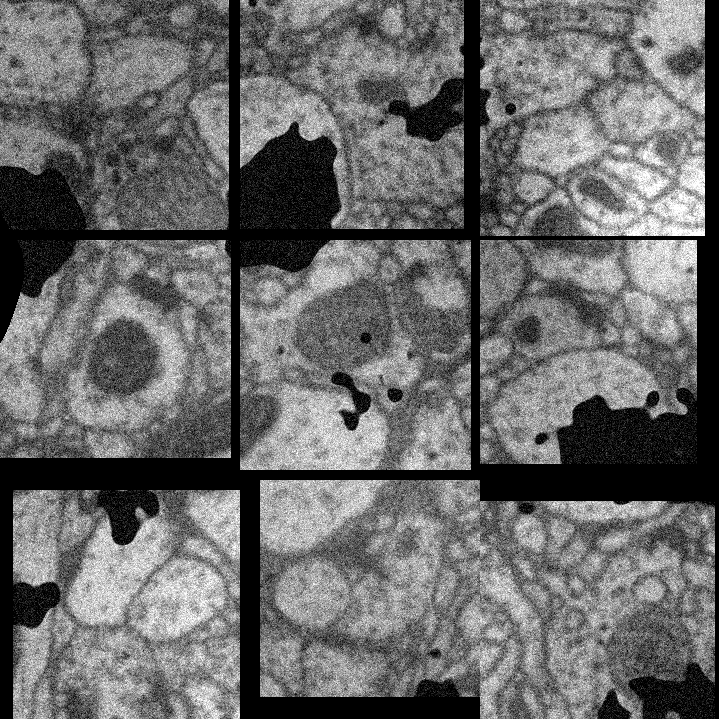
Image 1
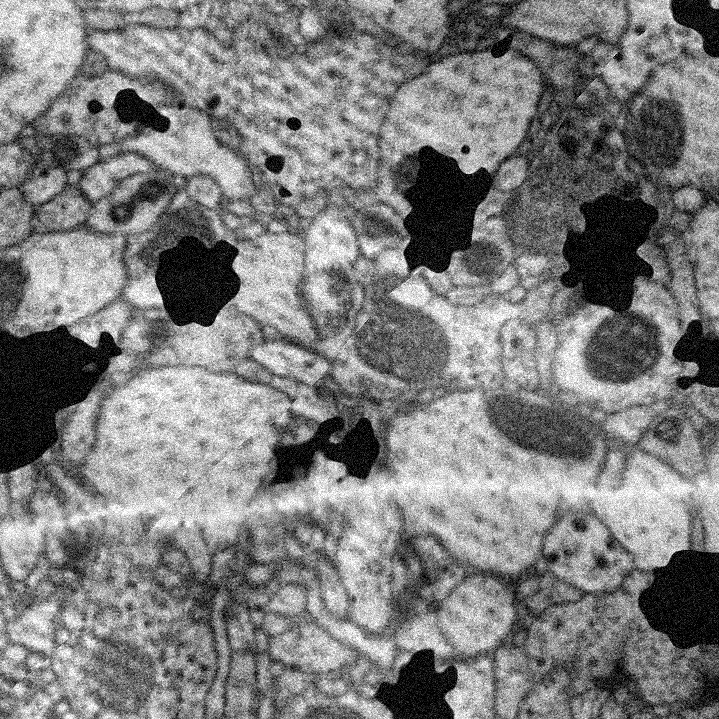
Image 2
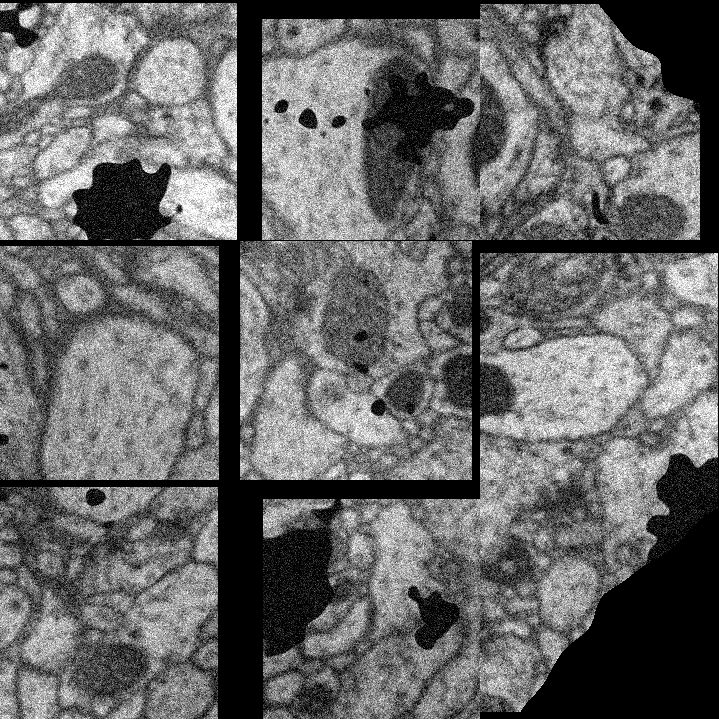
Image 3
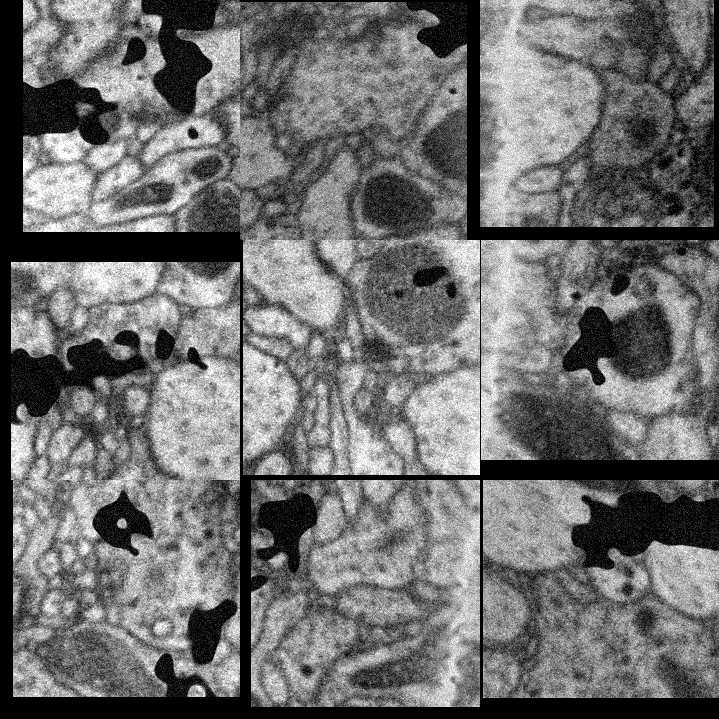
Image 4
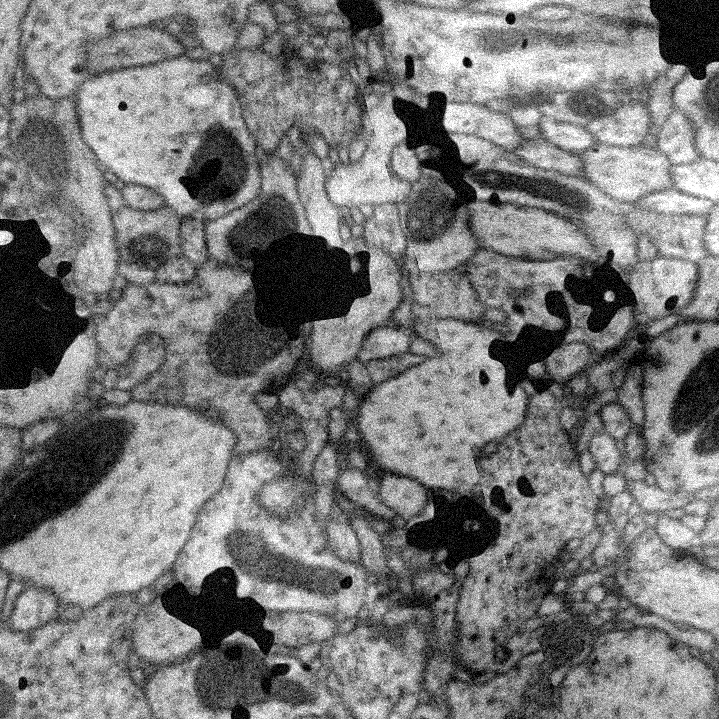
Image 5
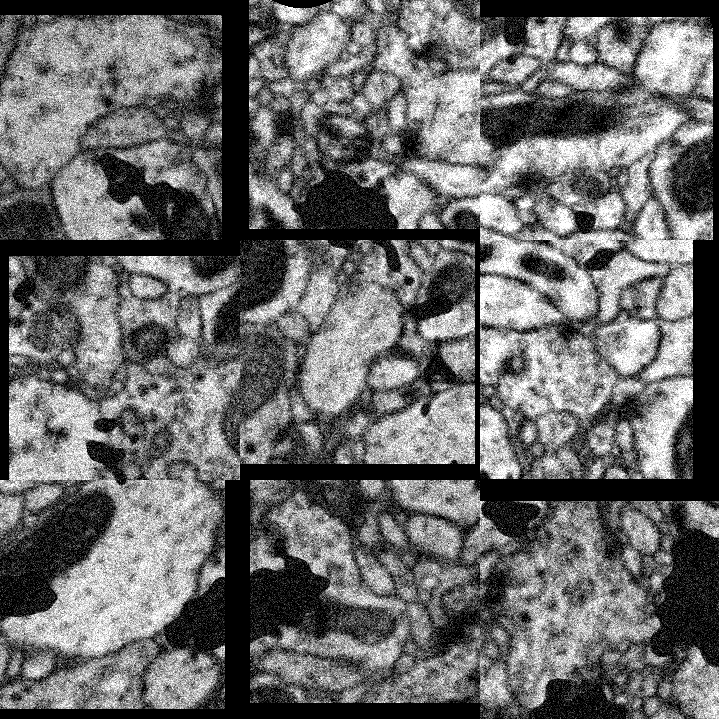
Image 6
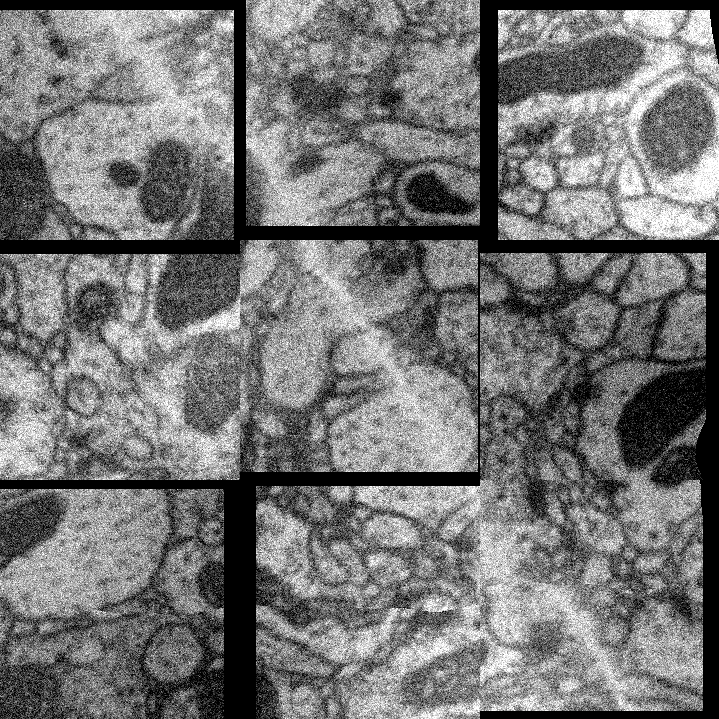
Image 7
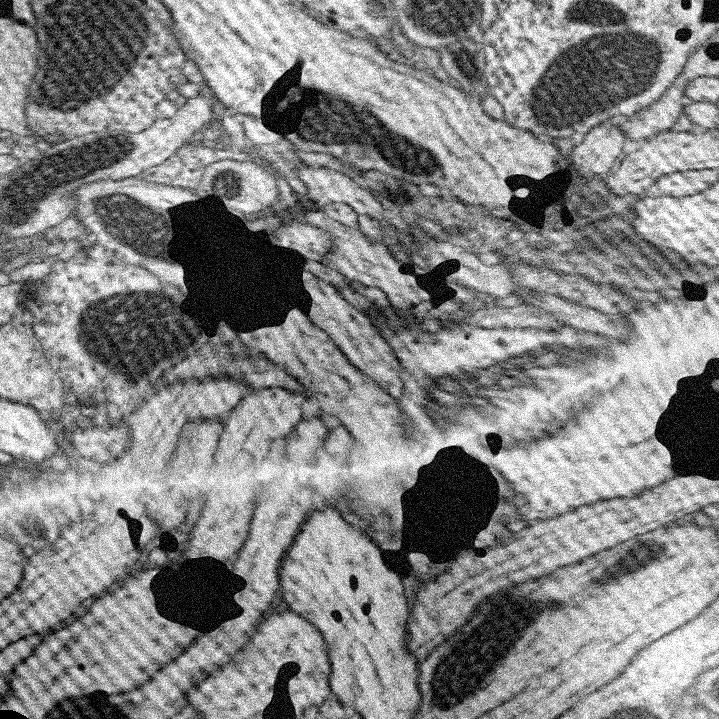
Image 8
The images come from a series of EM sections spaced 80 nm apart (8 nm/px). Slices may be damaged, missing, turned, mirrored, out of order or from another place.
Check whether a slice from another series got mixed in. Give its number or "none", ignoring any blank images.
8

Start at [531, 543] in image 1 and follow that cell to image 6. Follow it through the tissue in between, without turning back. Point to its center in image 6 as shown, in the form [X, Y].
[437, 537]

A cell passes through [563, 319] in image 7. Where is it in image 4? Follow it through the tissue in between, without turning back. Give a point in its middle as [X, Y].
[26, 335]

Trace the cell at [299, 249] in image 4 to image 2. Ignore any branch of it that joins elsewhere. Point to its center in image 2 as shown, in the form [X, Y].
[264, 283]

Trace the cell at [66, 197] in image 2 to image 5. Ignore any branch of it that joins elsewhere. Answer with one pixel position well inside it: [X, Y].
[540, 153]

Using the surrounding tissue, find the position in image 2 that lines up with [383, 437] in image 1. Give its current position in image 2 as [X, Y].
[384, 444]

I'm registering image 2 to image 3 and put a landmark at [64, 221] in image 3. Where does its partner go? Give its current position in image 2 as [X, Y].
[267, 592]

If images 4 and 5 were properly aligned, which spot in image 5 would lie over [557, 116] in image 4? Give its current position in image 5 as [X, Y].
[131, 130]

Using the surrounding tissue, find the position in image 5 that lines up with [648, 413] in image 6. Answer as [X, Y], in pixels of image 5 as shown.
[656, 356]

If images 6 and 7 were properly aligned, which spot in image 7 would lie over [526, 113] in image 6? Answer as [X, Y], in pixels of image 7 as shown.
[534, 69]

